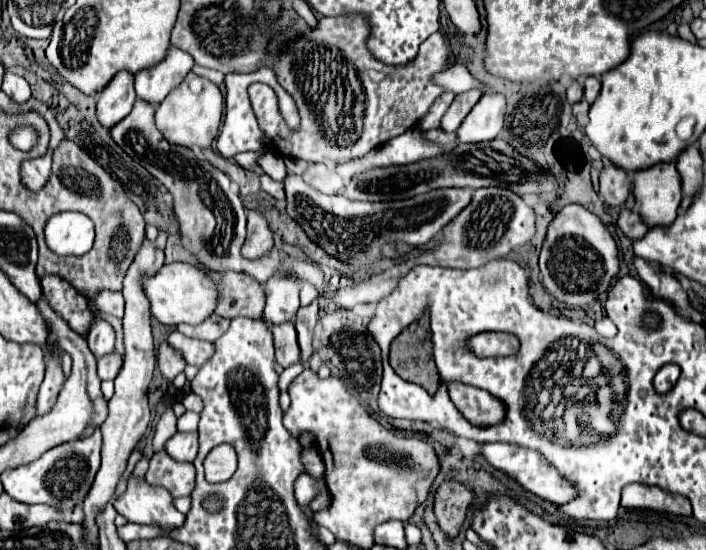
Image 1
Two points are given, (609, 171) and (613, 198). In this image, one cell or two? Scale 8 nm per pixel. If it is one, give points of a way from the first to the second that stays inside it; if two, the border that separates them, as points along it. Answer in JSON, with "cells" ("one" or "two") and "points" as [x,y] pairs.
{"cells":"one","points":[[609,196]]}

